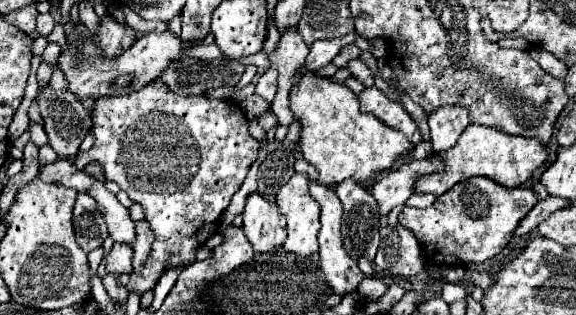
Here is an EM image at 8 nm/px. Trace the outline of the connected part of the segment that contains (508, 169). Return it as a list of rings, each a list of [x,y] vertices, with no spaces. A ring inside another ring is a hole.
[[[470,124],[458,138],[456,146],[436,156],[444,170],[426,174],[416,180],[414,194],[434,194],[442,196],[446,190],[450,190],[456,182],[466,180],[470,176],[486,176],[492,178],[508,188],[516,188],[524,184],[538,166],[546,160],[544,146],[534,138],[522,138],[522,136],[508,136],[504,132],[498,132],[494,128],[486,128],[482,124]]]

